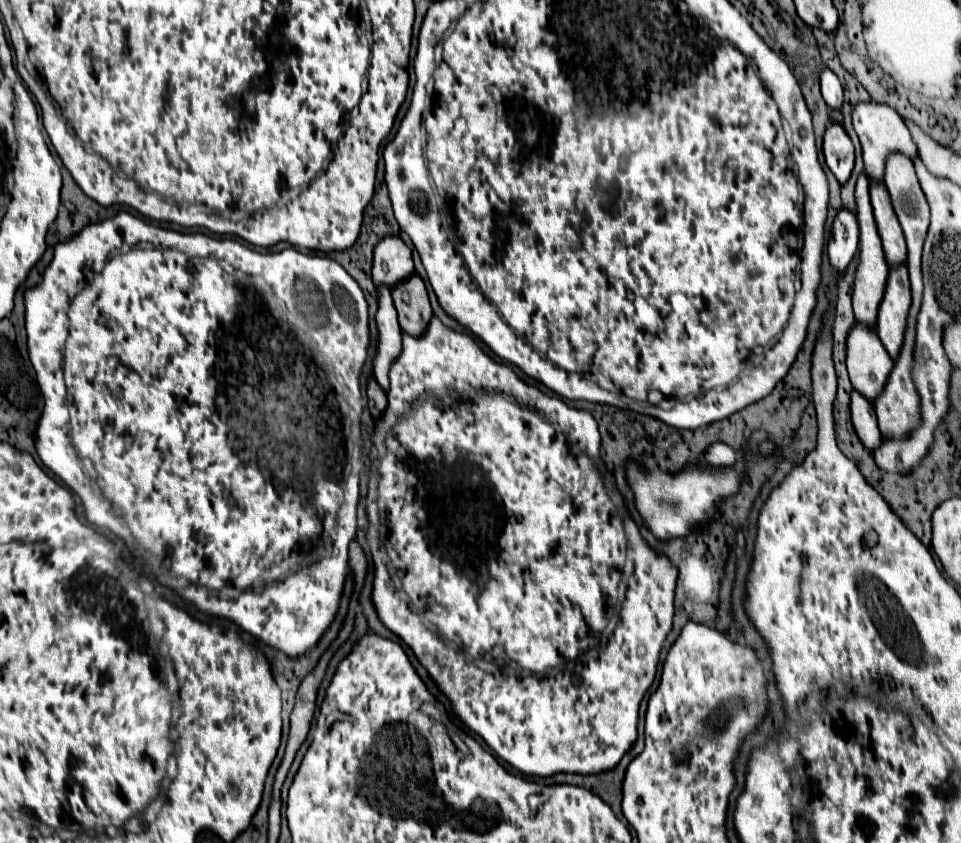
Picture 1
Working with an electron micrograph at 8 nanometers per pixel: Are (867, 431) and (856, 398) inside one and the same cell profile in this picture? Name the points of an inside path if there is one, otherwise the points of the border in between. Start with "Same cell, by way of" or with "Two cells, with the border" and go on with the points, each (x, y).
Same cell, by way of (864, 415)

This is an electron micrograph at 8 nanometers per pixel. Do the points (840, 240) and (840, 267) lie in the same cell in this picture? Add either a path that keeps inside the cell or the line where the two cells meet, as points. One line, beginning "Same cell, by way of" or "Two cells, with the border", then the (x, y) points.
Same cell, by way of (842, 254)

